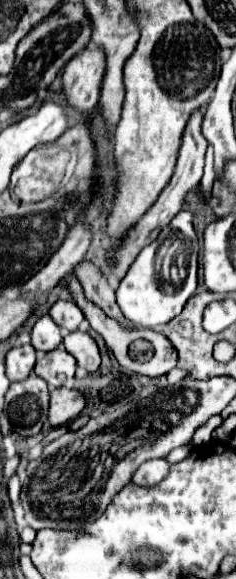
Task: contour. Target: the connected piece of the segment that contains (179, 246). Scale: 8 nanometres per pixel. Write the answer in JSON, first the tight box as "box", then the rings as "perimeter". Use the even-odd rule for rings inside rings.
{"box":[117,210,199,328],"perimeter":[[[181,210],[169,222],[169,226],[165,230],[161,230],[159,236],[139,252],[137,260],[131,264],[129,272],[121,280],[121,284],[117,288],[117,304],[123,312],[123,316],[143,328],[155,328],[155,326],[167,324],[169,320],[179,316],[185,302],[193,296],[193,292],[197,288],[197,266],[199,266],[197,264],[197,236],[193,230],[193,214],[187,210]]]}

